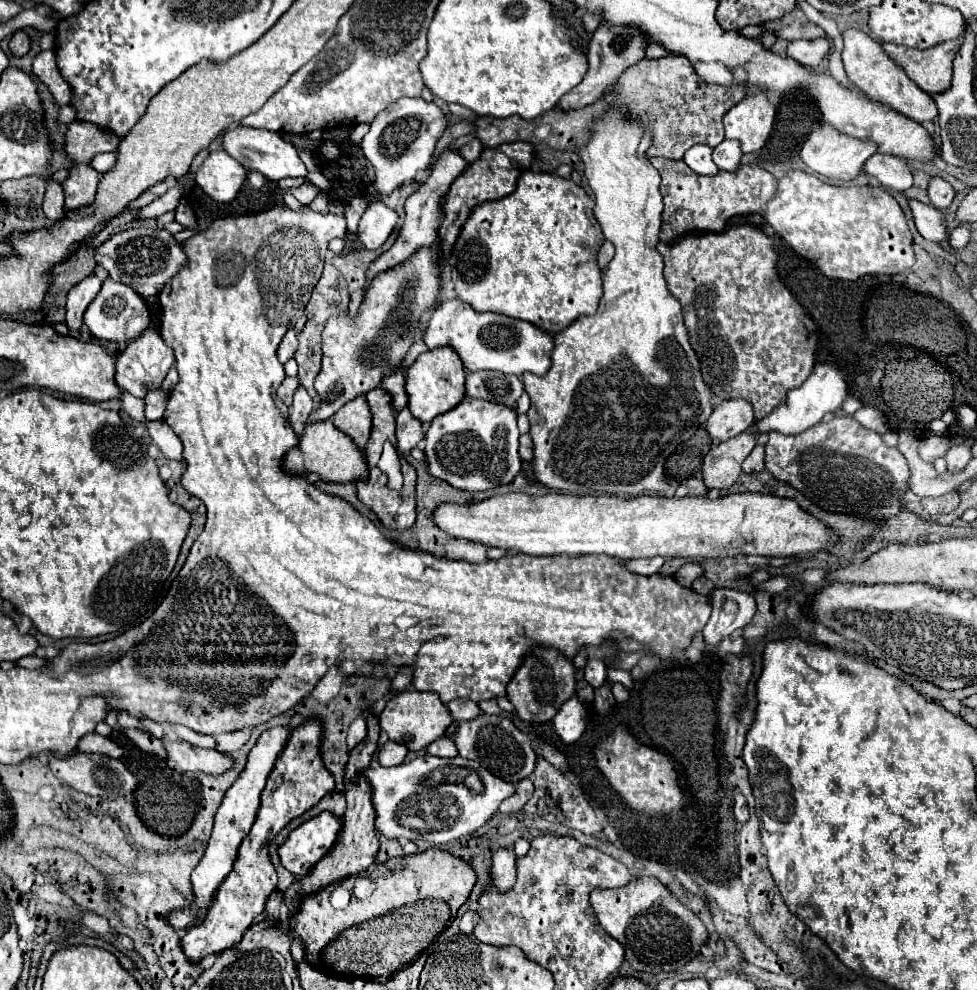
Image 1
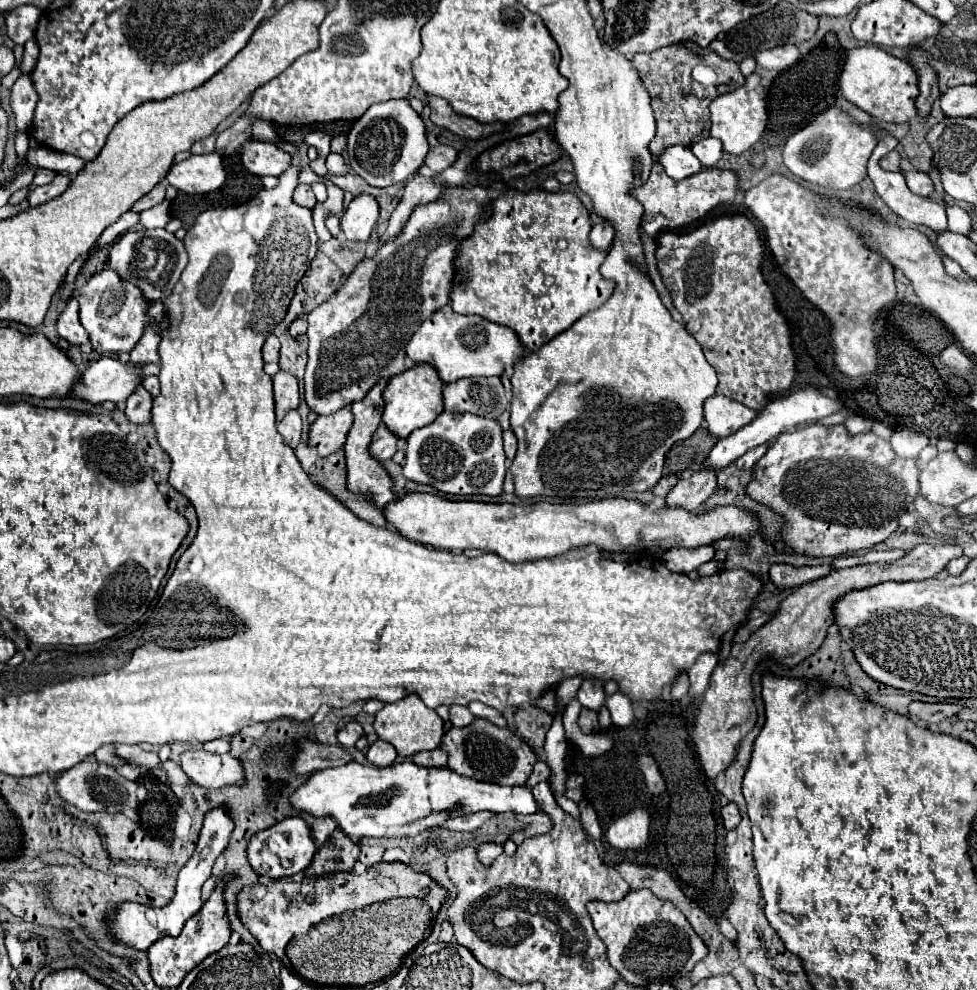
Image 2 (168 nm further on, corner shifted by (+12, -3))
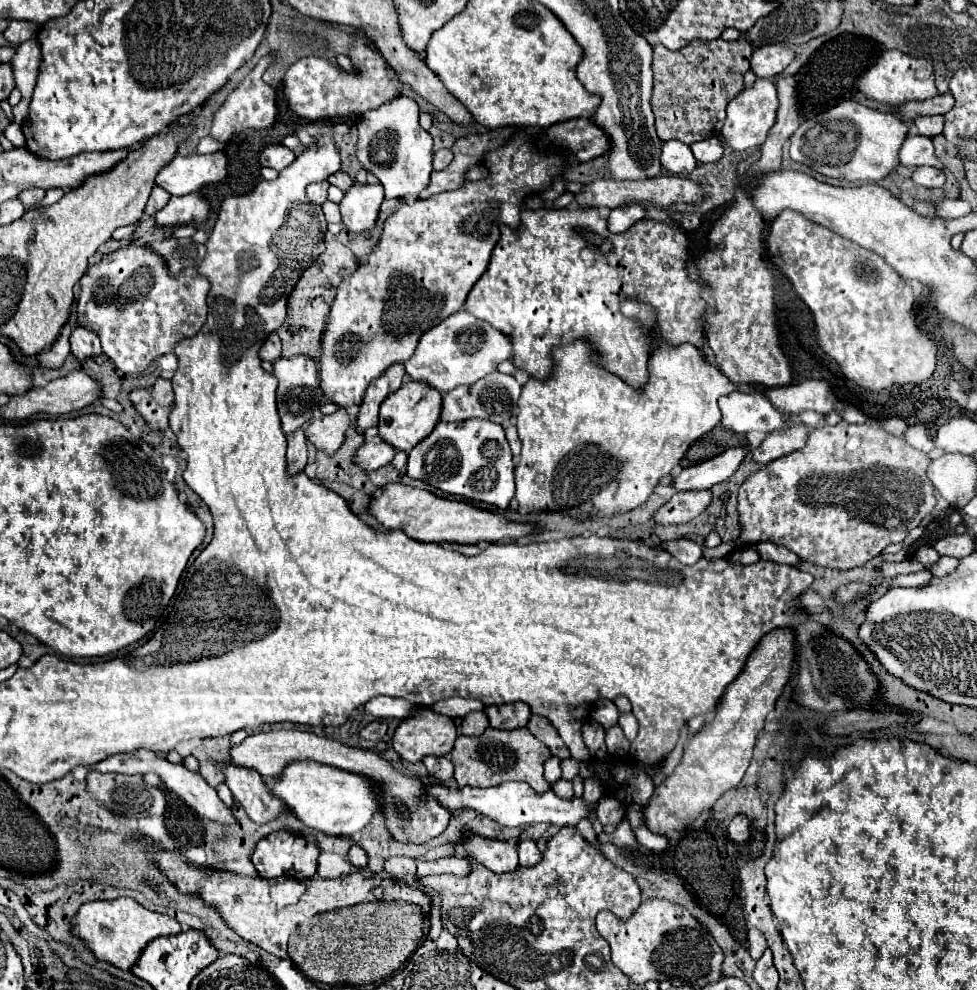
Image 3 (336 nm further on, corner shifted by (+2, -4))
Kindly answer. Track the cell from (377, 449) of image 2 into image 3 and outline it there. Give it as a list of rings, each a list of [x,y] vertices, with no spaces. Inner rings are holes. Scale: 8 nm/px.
[[[374,436],[372,440],[366,440],[356,452],[354,452],[354,458],[352,462],[366,470],[366,472],[372,472],[380,466],[386,466],[390,464],[390,460],[394,458],[396,450],[390,446],[390,444],[384,444],[384,440],[380,440],[380,436]]]

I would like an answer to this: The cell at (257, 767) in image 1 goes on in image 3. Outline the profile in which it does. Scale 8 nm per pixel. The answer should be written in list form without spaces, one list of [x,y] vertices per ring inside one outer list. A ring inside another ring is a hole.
[[[114,898],[114,900],[98,900],[82,904],[76,916],[72,918],[70,932],[72,936],[84,942],[84,946],[94,954],[96,960],[128,970],[148,942],[152,942],[158,936],[178,934],[182,930],[174,918],[150,912],[132,898]]]

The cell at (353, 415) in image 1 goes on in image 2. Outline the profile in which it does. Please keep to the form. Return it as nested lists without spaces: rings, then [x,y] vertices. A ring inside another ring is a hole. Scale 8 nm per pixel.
[[[342,407],[342,411],[328,417],[318,417],[310,427],[308,445],[318,449],[318,457],[328,457],[344,447],[352,423],[354,415],[350,407]]]

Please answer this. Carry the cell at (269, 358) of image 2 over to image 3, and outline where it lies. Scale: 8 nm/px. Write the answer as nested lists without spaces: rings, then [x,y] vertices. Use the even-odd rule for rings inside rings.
[[[270,332],[270,334],[268,334],[268,338],[264,340],[262,348],[258,350],[258,356],[260,356],[260,360],[274,362],[274,360],[278,360],[278,358],[280,358],[280,348],[282,348],[282,344],[280,344],[278,334],[276,334],[276,332]]]

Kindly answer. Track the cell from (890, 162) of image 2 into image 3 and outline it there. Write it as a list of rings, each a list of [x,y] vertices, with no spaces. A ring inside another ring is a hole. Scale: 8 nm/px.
[[[908,136],[900,148],[900,164],[902,166],[936,166],[944,168],[944,164],[934,156],[934,144],[926,136]]]

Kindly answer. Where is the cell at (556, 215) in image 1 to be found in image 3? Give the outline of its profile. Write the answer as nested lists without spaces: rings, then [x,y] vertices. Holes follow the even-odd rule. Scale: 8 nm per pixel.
[[[542,208],[542,210],[522,210],[522,224],[520,224],[520,228],[518,230],[512,230],[512,228],[508,228],[508,226],[504,226],[504,228],[500,228],[502,230],[502,236],[500,236],[500,240],[498,240],[498,244],[496,244],[496,248],[494,248],[494,252],[492,252],[492,258],[490,258],[490,264],[488,264],[488,270],[482,274],[482,278],[474,284],[474,288],[470,290],[470,294],[468,294],[468,300],[466,300],[466,310],[468,312],[472,312],[474,316],[478,316],[478,318],[482,318],[482,320],[486,320],[490,326],[494,326],[494,328],[498,328],[500,332],[504,332],[510,340],[512,340],[512,360],[514,360],[514,366],[516,368],[520,368],[520,370],[524,370],[530,378],[536,378],[536,380],[548,380],[548,376],[552,376],[552,350],[556,348],[556,346],[566,346],[566,344],[570,344],[570,342],[574,342],[574,340],[590,340],[590,346],[592,346],[592,350],[596,352],[596,356],[598,356],[598,360],[596,360],[596,364],[600,366],[600,368],[604,368],[604,370],[608,370],[608,372],[612,372],[612,374],[616,374],[618,378],[622,378],[626,384],[630,384],[636,392],[640,392],[646,384],[648,384],[648,358],[650,358],[650,354],[652,354],[652,350],[660,344],[660,346],[672,346],[672,348],[676,348],[676,346],[680,346],[680,344],[694,344],[702,354],[704,354],[704,338],[706,338],[706,334],[704,334],[704,312],[708,310],[708,304],[706,304],[706,300],[702,300],[702,296],[700,296],[700,290],[702,290],[702,286],[700,286],[700,280],[690,280],[690,276],[688,276],[688,268],[686,268],[686,264],[688,264],[688,260],[692,258],[690,254],[688,254],[688,236],[686,236],[686,232],[684,230],[680,230],[680,228],[676,228],[676,226],[668,226],[668,224],[664,224],[664,222],[656,222],[656,220],[648,220],[648,218],[644,218],[644,220],[640,220],[640,222],[636,222],[634,226],[630,226],[626,232],[622,232],[622,234],[612,234],[610,230],[608,230],[608,220],[604,218],[604,216],[600,216],[600,212],[596,210],[596,208],[586,208],[586,210],[568,210],[568,208],[564,208],[564,210],[548,210],[548,208]],[[624,298],[638,298],[638,300],[642,300],[642,302],[646,302],[646,304],[650,304],[652,306],[652,310],[656,312],[656,324],[654,324],[654,328],[644,328],[640,322],[634,322],[632,318],[628,318],[628,316],[624,316],[622,312],[620,312],[620,302],[624,300]]]

